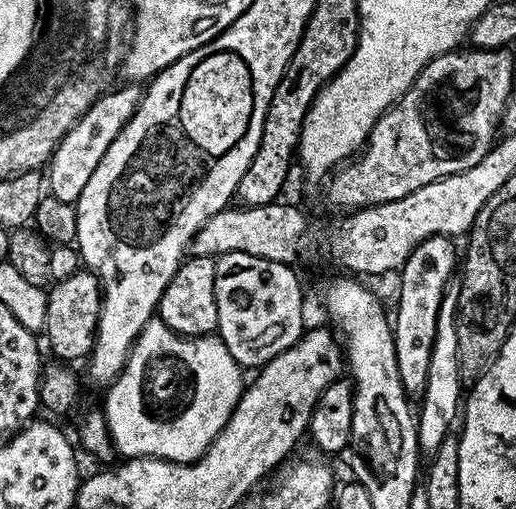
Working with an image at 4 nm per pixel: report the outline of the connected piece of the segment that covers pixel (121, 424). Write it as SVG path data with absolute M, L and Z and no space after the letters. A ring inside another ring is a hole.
M160 317L149 318L128 354L128 363L124 365L124 371L107 387L108 399L102 403L104 417L108 419L108 437L114 443L115 453L124 454L120 456L125 459L164 458L168 462L195 462L208 451L208 445L216 439L218 432L222 432L238 404L240 395L244 393L246 378L240 374L243 374L242 367L234 360L234 356L230 356L226 344L218 336L186 338L182 334L175 334ZM160 350L172 350L172 354L180 354L180 358L184 358L184 362L188 362L188 366L196 370L196 378L200 378L200 394L196 394L192 410L188 410L188 414L184 414L180 422L172 422L172 426L156 426L156 422L148 422L148 418L140 414L140 366L148 362L148 354L160 354Z

